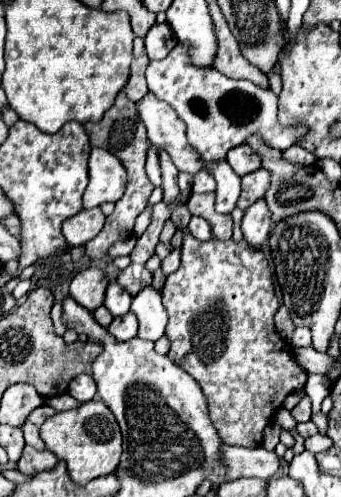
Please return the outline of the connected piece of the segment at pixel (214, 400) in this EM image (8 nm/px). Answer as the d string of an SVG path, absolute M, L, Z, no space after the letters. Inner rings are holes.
M158 149L158 157L160 157L160 169L162 169L162 189L164 189L164 203L168 203L168 207L172 209L172 221L176 225L176 229L180 229L184 233L184 241L182 241L182 265L178 271L174 271L168 279L166 279L166 285L162 289L162 301L164 301L164 307L168 311L168 325L166 325L166 337L170 339L170 351L168 351L168 357L180 365L186 373L190 373L196 383L202 387L204 395L206 395L206 401L208 401L208 411L210 411L210 419L214 423L214 427L218 429L222 441L226 445L238 445L238 447L256 447L262 443L262 431L264 427L272 421L272 413L276 409L280 409L284 397L296 389L302 389L304 383L306 383L306 371L298 367L298 363L294 361L294 355L292 355L292 349L290 345L276 333L274 329L274 313L276 309L280 307L278 299L276 299L276 293L274 293L274 283L272 283L272 271L270 271L270 265L268 261L264 259L264 253L262 251L252 251L252 247L248 247L248 243L240 241L240 243L234 243L232 239L230 241L200 241L200 239L194 239L188 231L188 219L192 217L186 203L180 203L180 189L178 189L178 169L174 167L170 155L164 151L164 149Z

